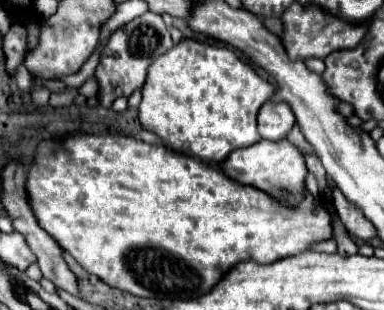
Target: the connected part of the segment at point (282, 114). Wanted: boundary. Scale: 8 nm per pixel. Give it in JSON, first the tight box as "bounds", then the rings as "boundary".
{"bounds":[257,101,295,141],"boundary":[[[267,101],[267,103],[259,109],[257,127],[259,127],[259,135],[261,135],[263,139],[279,141],[279,139],[283,139],[283,137],[291,131],[293,125],[295,125],[293,111],[291,111],[289,105],[285,105],[285,103]]]}

